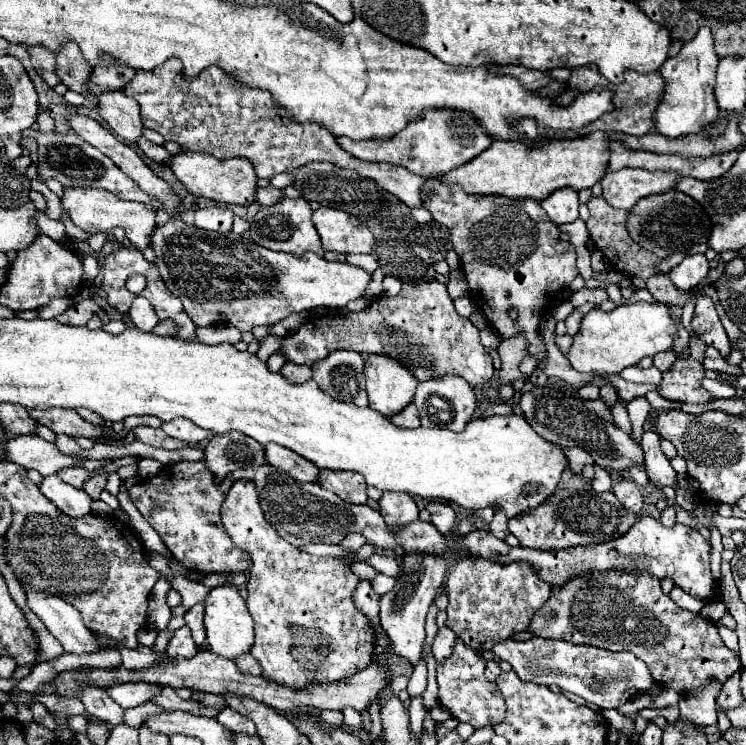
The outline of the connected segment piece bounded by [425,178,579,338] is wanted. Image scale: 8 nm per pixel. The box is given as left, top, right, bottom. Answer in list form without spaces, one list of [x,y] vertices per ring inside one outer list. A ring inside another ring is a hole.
[[[429,178],[429,186],[425,186],[425,208],[439,224],[447,226],[447,230],[451,232],[453,248],[461,256],[463,274],[467,278],[469,290],[473,290],[471,300],[479,304],[481,312],[495,326],[495,330],[503,338],[513,336],[515,332],[519,332],[519,328],[529,336],[537,334],[546,307],[579,274],[575,266],[575,248],[559,238],[559,228],[549,222],[539,202],[509,200],[501,196],[469,196],[461,190],[461,186],[445,186],[437,178]],[[509,306],[519,312],[517,322],[511,322],[511,318],[507,316]]]

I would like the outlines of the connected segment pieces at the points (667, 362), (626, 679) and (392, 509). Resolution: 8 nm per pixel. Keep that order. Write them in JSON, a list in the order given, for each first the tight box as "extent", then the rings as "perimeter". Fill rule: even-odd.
[{"extent":[653,350,675,372],"perimeter":[[[669,350],[669,352],[665,352],[665,354],[655,354],[655,356],[653,356],[653,364],[655,364],[661,372],[669,370],[669,368],[673,366],[673,362],[675,362],[675,352],[673,352],[673,350]]]},{"extent":[491,638,655,708],"perimeter":[[[531,638],[531,640],[503,640],[497,642],[491,652],[513,666],[515,674],[525,682],[535,682],[543,686],[559,686],[563,692],[581,696],[585,702],[599,708],[619,708],[621,702],[633,698],[639,692],[649,692],[655,688],[655,680],[645,666],[631,652],[611,652],[587,644],[571,644],[553,638]]]},{"extent":[379,492,419,526],"perimeter":[[[385,492],[379,500],[379,506],[389,526],[403,526],[405,522],[413,522],[419,518],[419,508],[409,494]]]}]

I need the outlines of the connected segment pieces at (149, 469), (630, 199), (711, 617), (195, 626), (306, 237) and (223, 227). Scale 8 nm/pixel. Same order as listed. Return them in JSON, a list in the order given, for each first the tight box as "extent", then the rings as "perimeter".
[{"extent":[139,458,163,478],"perimeter":[[[141,458],[141,460],[139,460],[139,476],[141,476],[141,478],[155,476],[161,468],[163,468],[163,464],[157,462],[157,460],[151,460],[151,458]]]},{"extent":[601,168,681,210],"perimeter":[[[625,168],[625,170],[609,172],[601,178],[603,198],[613,208],[629,210],[637,204],[637,200],[645,196],[671,190],[677,178],[681,176],[665,174],[665,172],[649,172],[641,168]]]},{"extent":[699,601,726,623],"perimeter":[[[718,601],[715,604],[707,603],[699,612],[699,615],[704,619],[715,623],[725,615],[726,610],[725,604],[721,601]]]},{"extent":[185,604,205,646],"perimeter":[[[195,604],[187,614],[185,614],[185,620],[187,620],[187,626],[191,628],[193,632],[193,640],[197,646],[203,646],[205,644],[205,626],[203,626],[203,604]]]},{"extent":[249,198,323,256],"perimeter":[[[283,198],[275,206],[261,208],[255,214],[255,220],[251,222],[251,228],[249,228],[249,238],[255,244],[275,250],[275,252],[287,252],[295,256],[303,256],[303,252],[315,252],[323,256],[323,246],[311,222],[311,214],[313,210],[305,198]]]},{"extent":[195,206,233,232],"perimeter":[[[209,206],[195,212],[195,226],[201,230],[229,232],[233,226],[233,212],[221,206]]]}]

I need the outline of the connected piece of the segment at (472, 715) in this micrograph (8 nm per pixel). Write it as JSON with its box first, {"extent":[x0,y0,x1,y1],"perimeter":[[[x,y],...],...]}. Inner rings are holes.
{"extent":[437,640,505,728],"perimeter":[[[461,640],[455,642],[453,654],[437,666],[437,682],[439,682],[439,704],[451,712],[453,718],[459,722],[467,722],[475,728],[483,726],[497,726],[505,720],[505,700],[497,690],[495,682],[487,682],[485,674],[485,660],[479,652],[467,648]]]}

